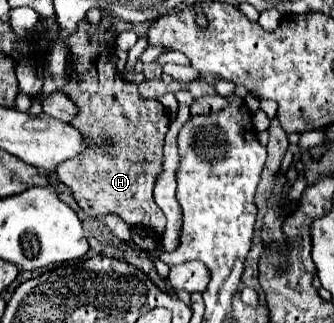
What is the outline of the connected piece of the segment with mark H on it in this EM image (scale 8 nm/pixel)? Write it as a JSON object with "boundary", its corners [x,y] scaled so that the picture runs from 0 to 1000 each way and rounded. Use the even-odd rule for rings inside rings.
{"boundary":[[[314,53],[296,84],[266,84],[254,59],[237,71],[225,115],[213,115],[213,127],[201,127],[207,164],[213,164],[213,245],[189,269],[189,288],[201,282],[207,300],[237,331],[237,350],[231,350],[225,375],[213,375],[213,381],[231,387],[237,406],[260,412],[260,418],[320,412],[320,424],[350,430],[350,461],[344,461],[344,474],[260,467],[225,492],[189,498],[171,517],[171,548],[183,567],[195,567],[219,591],[219,610],[231,616],[231,628],[266,672],[308,672],[308,666],[344,659],[392,703],[434,703],[434,709],[452,709],[482,728],[494,709],[494,666],[458,616],[458,579],[488,529],[488,443],[494,443],[494,418],[506,406],[512,375],[506,375],[500,337],[476,313],[428,307],[410,288],[404,257],[386,257],[344,226],[344,214],[326,195],[338,152],[296,133],[308,121],[308,102],[326,90],[332,90],[332,53]]]}

